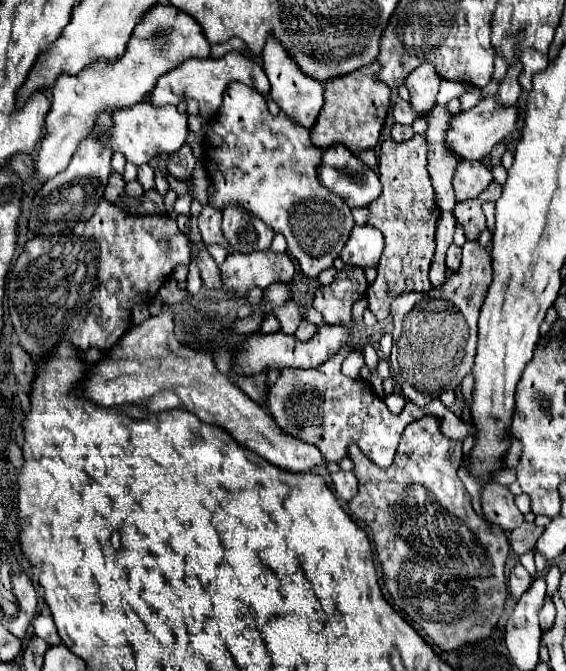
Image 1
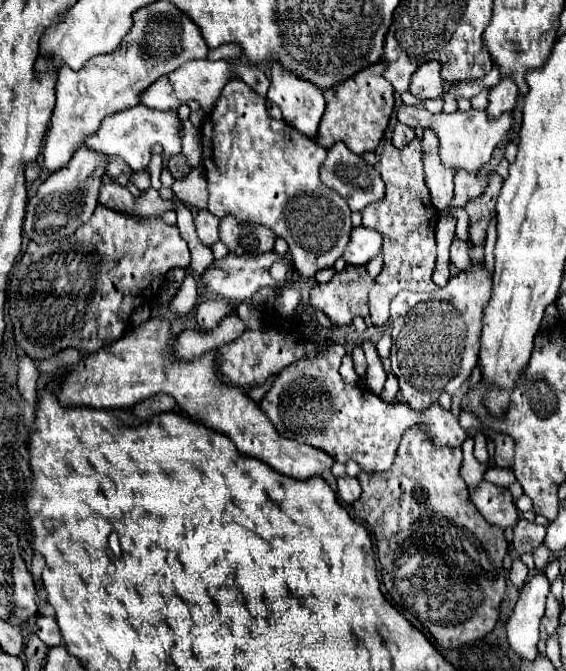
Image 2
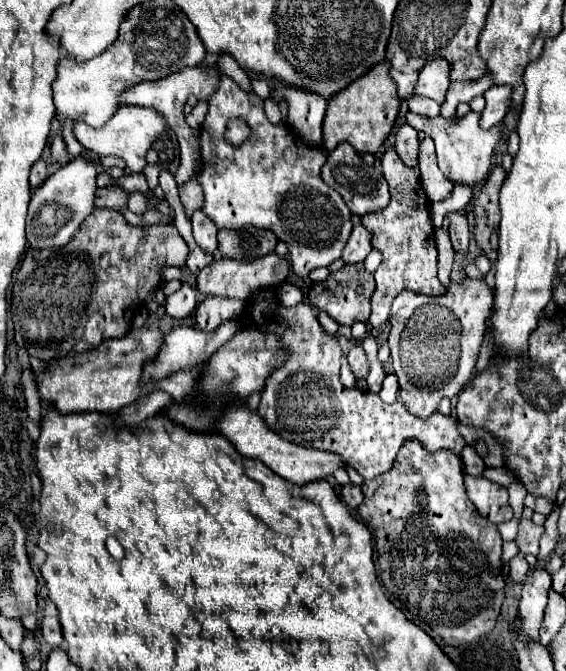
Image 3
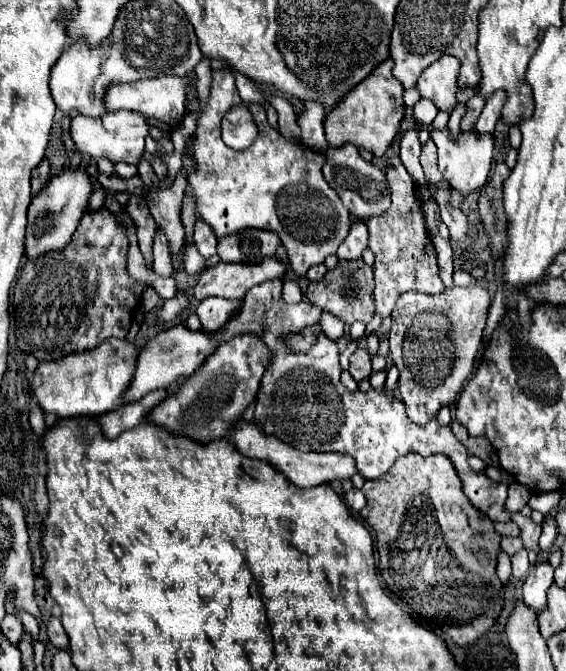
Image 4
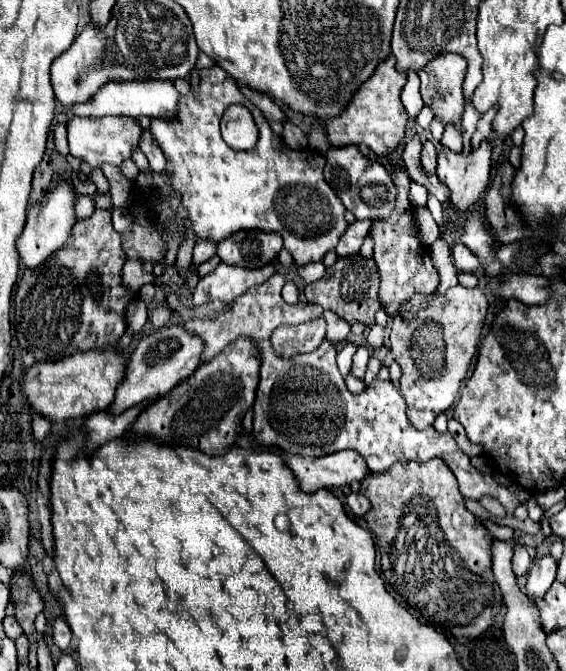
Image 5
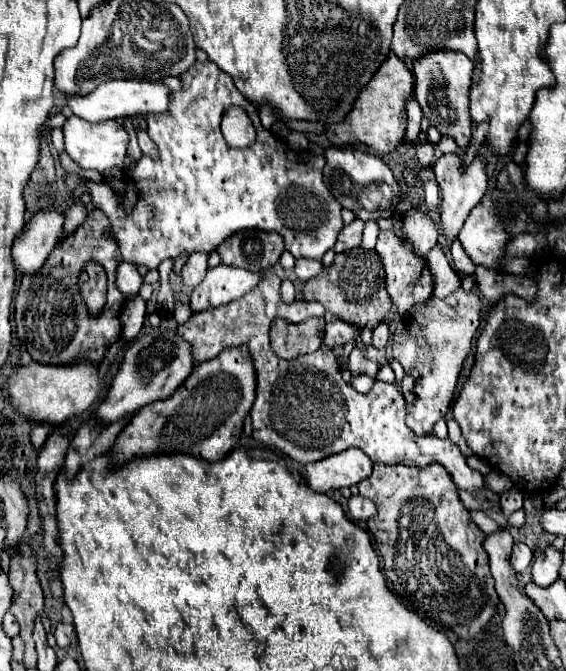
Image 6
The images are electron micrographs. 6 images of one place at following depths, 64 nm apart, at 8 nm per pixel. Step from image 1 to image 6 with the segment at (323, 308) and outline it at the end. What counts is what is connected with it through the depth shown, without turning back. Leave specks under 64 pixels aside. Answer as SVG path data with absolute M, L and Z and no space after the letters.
M354 248L344 254L336 254L334 264L324 268L318 276L310 278L302 286L302 296L306 302L320 302L336 318L356 326L374 330L390 312L392 300L386 290L386 274L376 250Z

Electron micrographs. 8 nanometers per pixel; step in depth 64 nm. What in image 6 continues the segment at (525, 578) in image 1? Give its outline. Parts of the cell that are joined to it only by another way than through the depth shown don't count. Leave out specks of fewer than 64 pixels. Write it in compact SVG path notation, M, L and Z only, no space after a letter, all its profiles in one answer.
M516 542L514 544L514 550L512 550L512 568L518 572L518 574L522 574L530 564L532 564L532 558L534 558L534 554L532 554L532 550L524 544L524 542Z

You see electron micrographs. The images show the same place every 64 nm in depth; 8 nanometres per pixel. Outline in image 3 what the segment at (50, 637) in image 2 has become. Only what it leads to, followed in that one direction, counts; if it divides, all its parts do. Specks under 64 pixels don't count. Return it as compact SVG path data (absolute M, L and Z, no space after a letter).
M46 616L46 618L42 620L42 624L40 624L40 630L42 630L44 640L46 640L50 646L54 646L54 648L62 646L64 636L62 636L62 626L60 626L58 618L50 618L50 616Z

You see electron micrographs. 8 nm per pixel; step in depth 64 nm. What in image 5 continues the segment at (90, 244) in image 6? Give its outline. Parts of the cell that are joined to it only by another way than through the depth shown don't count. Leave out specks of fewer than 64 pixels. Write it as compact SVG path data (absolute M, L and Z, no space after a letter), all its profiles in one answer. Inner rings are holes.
M94 210L90 218L78 222L72 228L72 236L68 238L64 248L56 252L56 256L50 256L40 268L22 272L14 298L14 328L18 344L26 348L36 360L62 360L64 356L74 352L112 348L126 332L126 306L136 296L122 284L120 274L124 260L126 256L122 252L122 240L120 234L112 228L110 210ZM90 270L98 272L98 276L102 278L102 298L96 304L88 286L84 284Z

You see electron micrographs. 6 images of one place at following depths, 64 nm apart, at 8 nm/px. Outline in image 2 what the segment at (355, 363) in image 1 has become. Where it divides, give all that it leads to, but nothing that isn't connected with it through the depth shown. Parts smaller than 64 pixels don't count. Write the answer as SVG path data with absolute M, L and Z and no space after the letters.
M346 354L342 358L342 366L340 366L340 376L346 384L356 384L358 382L358 374L354 372L354 362L350 358L350 354Z

